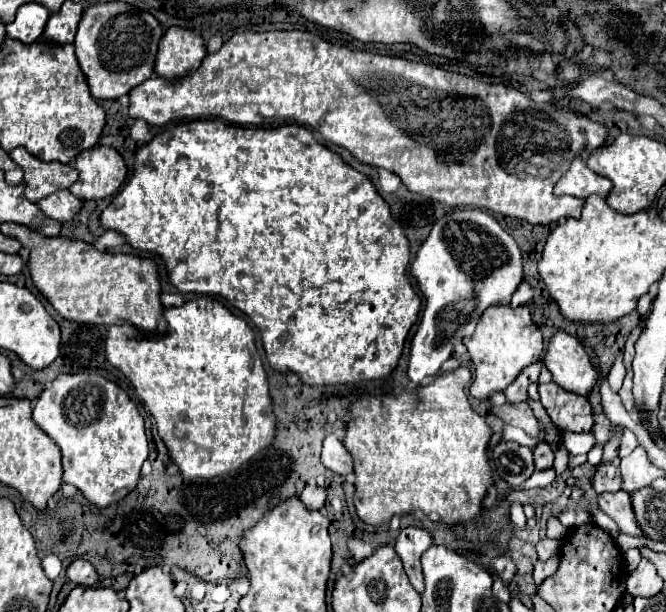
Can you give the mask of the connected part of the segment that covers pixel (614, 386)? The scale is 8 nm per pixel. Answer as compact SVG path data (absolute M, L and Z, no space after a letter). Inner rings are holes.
M621 354L620 356L618 356L615 363L612 365L609 371L609 375L607 377L610 388L613 391L618 392L618 390L621 389L625 375L626 368L623 364L623 354Z

